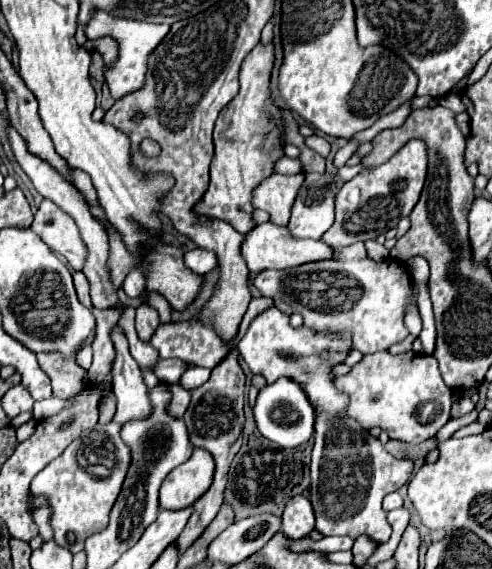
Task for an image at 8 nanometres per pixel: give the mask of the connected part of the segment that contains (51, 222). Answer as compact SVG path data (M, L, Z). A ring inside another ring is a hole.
M42 200L30 228L54 252L62 254L72 268L82 270L84 244L80 240L78 228L66 212L60 212L60 208L56 208L56 204L52 204L52 200Z

